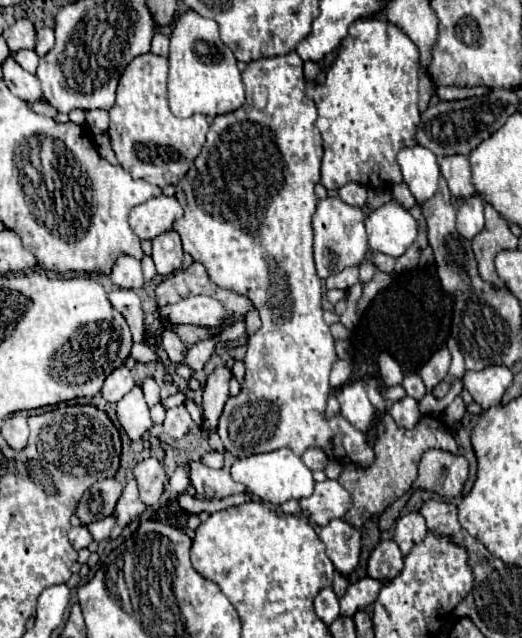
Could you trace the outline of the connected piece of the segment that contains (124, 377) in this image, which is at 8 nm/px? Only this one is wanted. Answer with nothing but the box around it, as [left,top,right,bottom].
[102,366,134,402]

